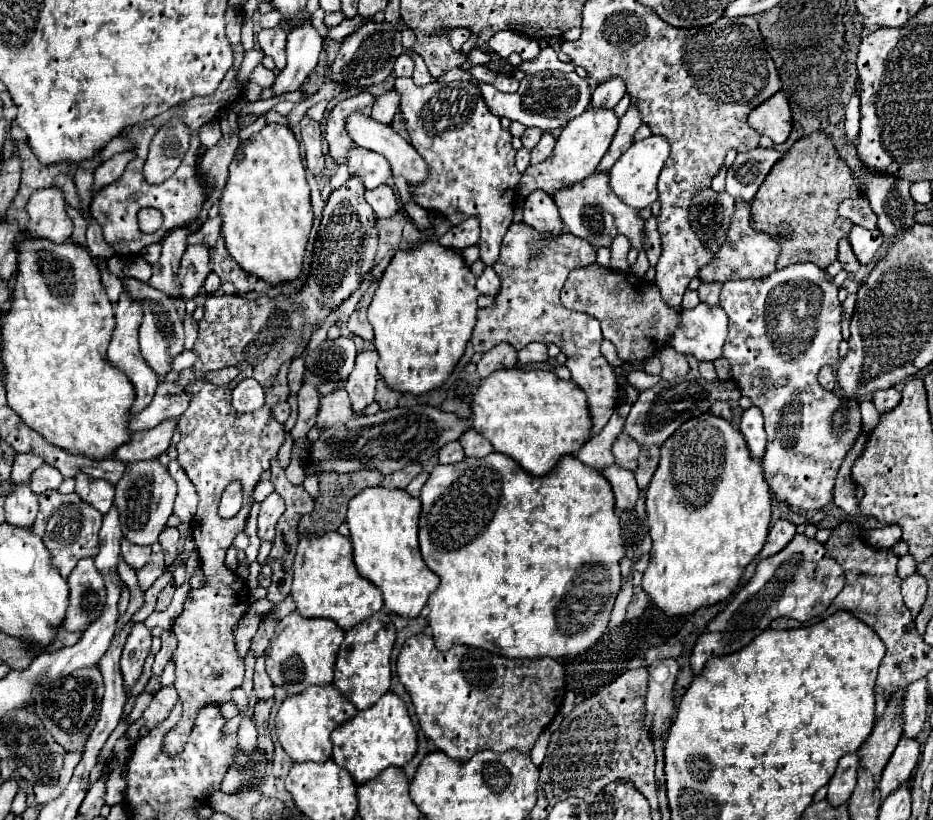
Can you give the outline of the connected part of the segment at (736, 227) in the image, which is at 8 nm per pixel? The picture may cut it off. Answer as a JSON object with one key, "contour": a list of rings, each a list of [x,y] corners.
{"contour":[[[734,198],[736,210],[732,214],[730,228],[726,230],[724,244],[720,246],[718,254],[712,258],[710,264],[706,264],[700,272],[698,278],[700,282],[726,282],[726,280],[746,280],[746,278],[764,278],[776,270],[776,258],[780,254],[780,246],[762,232],[756,232],[748,224],[750,216],[750,202],[744,198]]]}

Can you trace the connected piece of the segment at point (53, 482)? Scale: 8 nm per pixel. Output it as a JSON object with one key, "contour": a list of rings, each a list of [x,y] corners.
{"contour":[[[44,464],[44,466],[40,466],[40,468],[36,468],[36,470],[32,472],[30,490],[32,490],[34,494],[42,494],[42,492],[48,490],[48,488],[58,488],[62,480],[64,480],[64,478],[62,478],[62,474],[60,474],[56,468]]]}

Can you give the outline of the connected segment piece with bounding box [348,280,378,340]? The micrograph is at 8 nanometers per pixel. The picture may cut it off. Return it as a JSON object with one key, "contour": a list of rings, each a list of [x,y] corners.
{"contour":[[[374,280],[374,282],[370,284],[370,288],[362,294],[360,302],[356,304],[354,314],[352,314],[350,320],[348,320],[350,332],[352,332],[354,336],[360,336],[362,340],[372,340],[372,338],[374,338],[372,326],[370,326],[370,322],[368,322],[368,318],[366,318],[366,310],[368,310],[368,306],[370,306],[370,302],[372,302],[372,296],[374,296],[376,286],[378,286],[378,280]]]}

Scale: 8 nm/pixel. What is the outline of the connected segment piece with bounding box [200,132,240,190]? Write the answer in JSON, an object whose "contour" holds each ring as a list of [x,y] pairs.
{"contour":[[[236,132],[230,136],[222,136],[214,148],[206,150],[200,156],[200,174],[206,178],[206,184],[210,184],[212,190],[226,184],[228,166],[234,158],[238,146],[240,146],[240,140],[238,140],[238,132]]]}

